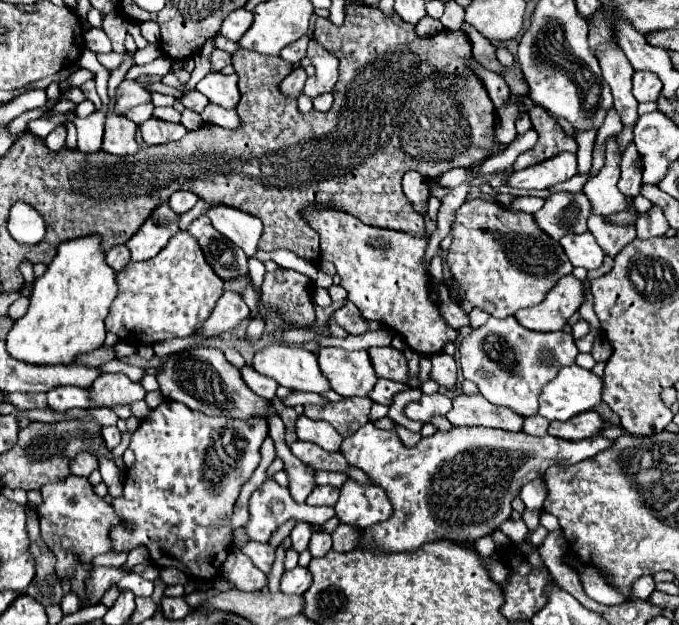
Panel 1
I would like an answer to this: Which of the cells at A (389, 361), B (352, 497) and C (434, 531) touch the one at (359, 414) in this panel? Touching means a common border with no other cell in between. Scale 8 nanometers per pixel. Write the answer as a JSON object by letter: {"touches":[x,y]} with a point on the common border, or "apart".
{"A":"apart","B":"apart","C":{"touches":[356,430]}}

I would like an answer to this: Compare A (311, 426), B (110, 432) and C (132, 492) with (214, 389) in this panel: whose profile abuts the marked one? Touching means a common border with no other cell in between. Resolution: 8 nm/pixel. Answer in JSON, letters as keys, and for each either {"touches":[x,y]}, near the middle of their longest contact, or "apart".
{"A":"apart","B":"apart","C":{"touches":[213,415]}}

